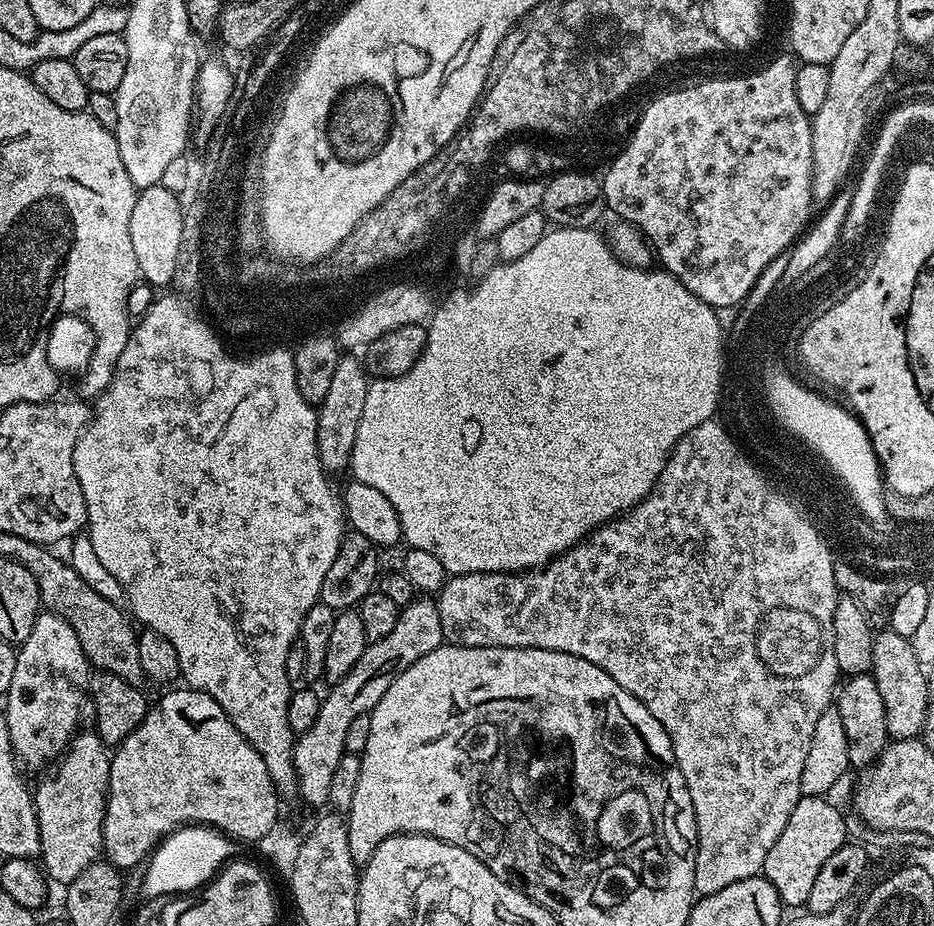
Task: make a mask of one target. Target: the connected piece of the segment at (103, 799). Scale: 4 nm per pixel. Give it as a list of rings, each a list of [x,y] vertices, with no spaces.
[[[92,730],[79,731],[57,761],[57,768],[34,790],[39,820],[40,860],[47,877],[67,886],[103,853],[105,810],[108,803],[111,753]]]

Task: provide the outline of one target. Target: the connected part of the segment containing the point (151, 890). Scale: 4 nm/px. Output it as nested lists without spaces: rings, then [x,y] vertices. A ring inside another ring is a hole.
[[[189,825],[169,833],[151,853],[144,870],[144,893],[147,897],[177,896],[197,891],[204,884],[209,883],[230,859],[233,859],[237,843],[219,829],[207,825]]]

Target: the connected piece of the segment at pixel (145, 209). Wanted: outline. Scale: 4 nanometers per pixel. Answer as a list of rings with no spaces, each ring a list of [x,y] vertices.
[[[158,183],[136,193],[134,211],[130,213],[130,243],[138,258],[139,279],[153,286],[167,286],[174,278],[178,246],[181,245],[183,206],[181,197]]]

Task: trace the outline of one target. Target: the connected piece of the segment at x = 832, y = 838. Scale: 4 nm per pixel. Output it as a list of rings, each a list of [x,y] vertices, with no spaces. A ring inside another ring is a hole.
[[[801,795],[794,810],[790,810],[790,822],[786,822],[782,834],[778,834],[778,842],[774,842],[770,854],[766,854],[762,875],[771,882],[774,890],[778,890],[778,898],[785,909],[805,907],[822,866],[829,861],[830,854],[846,843],[845,813],[839,812],[830,801],[822,796]]]

